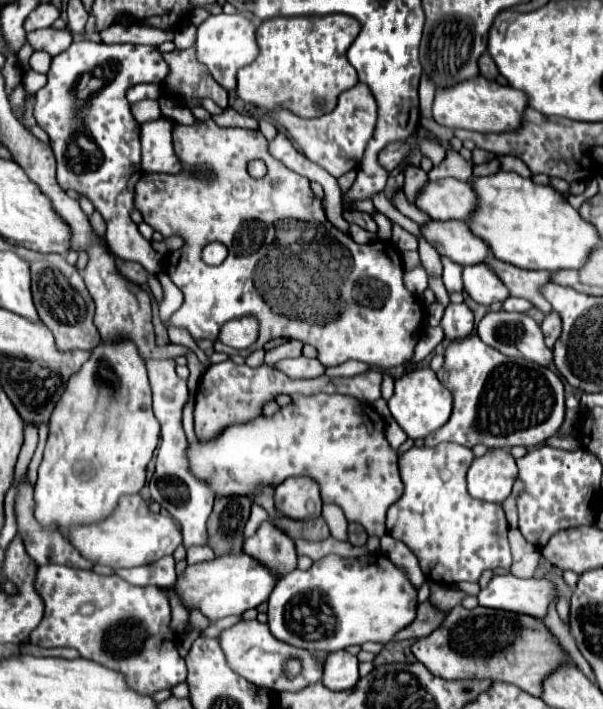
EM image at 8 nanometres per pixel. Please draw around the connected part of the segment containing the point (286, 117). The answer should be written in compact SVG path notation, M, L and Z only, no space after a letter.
M359 82L353 88L345 90L338 98L337 106L333 112L321 118L299 118L291 110L273 110L267 112L269 118L279 124L289 138L297 144L297 148L315 164L325 168L331 176L339 178L349 170L357 170L361 166L367 142L375 132L377 122L377 102L367 84Z

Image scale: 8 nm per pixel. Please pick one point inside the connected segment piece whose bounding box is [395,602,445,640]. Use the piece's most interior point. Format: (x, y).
(426, 621)

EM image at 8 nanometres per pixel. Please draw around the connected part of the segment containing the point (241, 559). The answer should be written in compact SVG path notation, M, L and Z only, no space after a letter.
M239 552L239 554L223 554L209 562L187 566L185 574L177 578L175 592L181 596L183 604L189 610L199 608L211 622L215 622L225 616L239 616L245 610L257 608L261 602L267 602L277 580L279 578L259 560L251 558L245 552Z

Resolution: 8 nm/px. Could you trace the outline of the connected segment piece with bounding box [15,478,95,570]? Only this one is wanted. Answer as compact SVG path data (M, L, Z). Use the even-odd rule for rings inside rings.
M25 482L19 486L15 514L17 514L17 526L19 534L23 538L23 544L27 548L27 554L41 566L41 564L65 564L71 568L83 568L91 570L95 564L87 558L83 558L57 530L43 530L39 528L37 520L33 518L33 488Z

